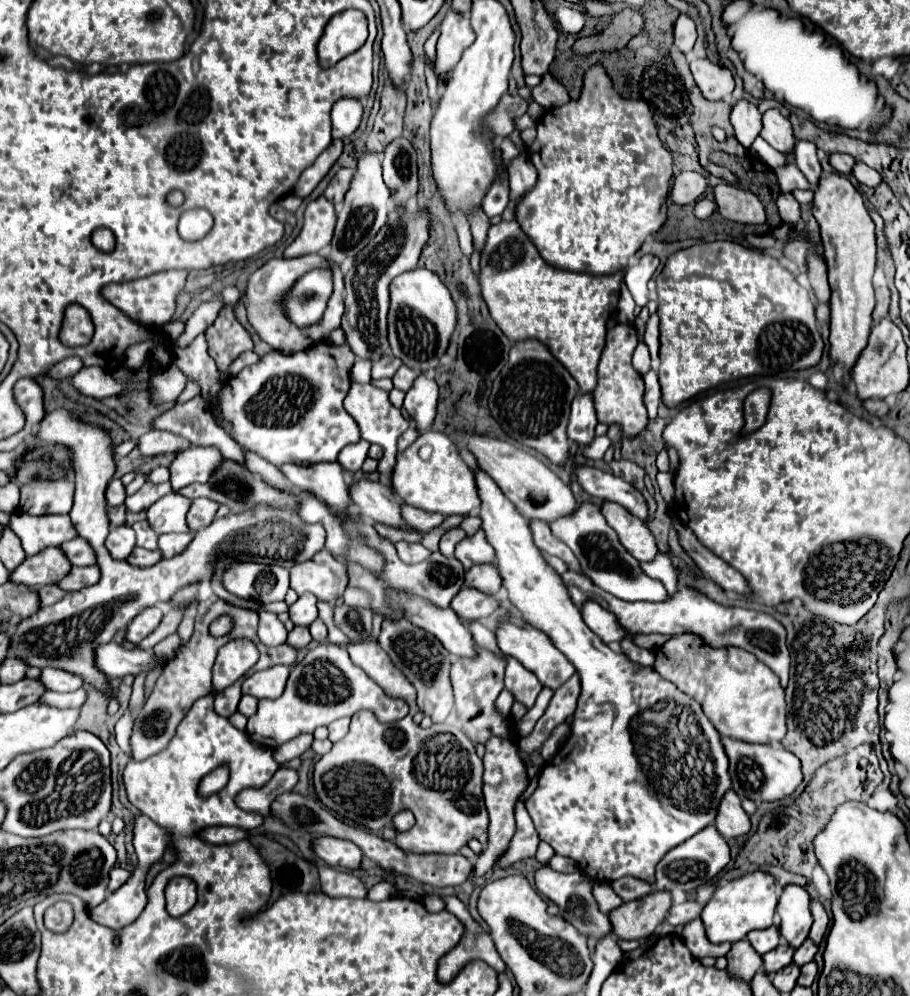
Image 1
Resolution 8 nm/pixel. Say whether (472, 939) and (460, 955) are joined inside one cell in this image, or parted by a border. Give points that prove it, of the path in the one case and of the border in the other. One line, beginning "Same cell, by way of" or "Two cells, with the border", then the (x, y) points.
Same cell, by way of (469, 950)

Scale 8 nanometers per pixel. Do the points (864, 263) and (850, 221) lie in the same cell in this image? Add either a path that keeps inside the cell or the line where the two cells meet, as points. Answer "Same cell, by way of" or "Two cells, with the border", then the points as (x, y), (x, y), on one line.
Same cell, by way of (852, 242)

